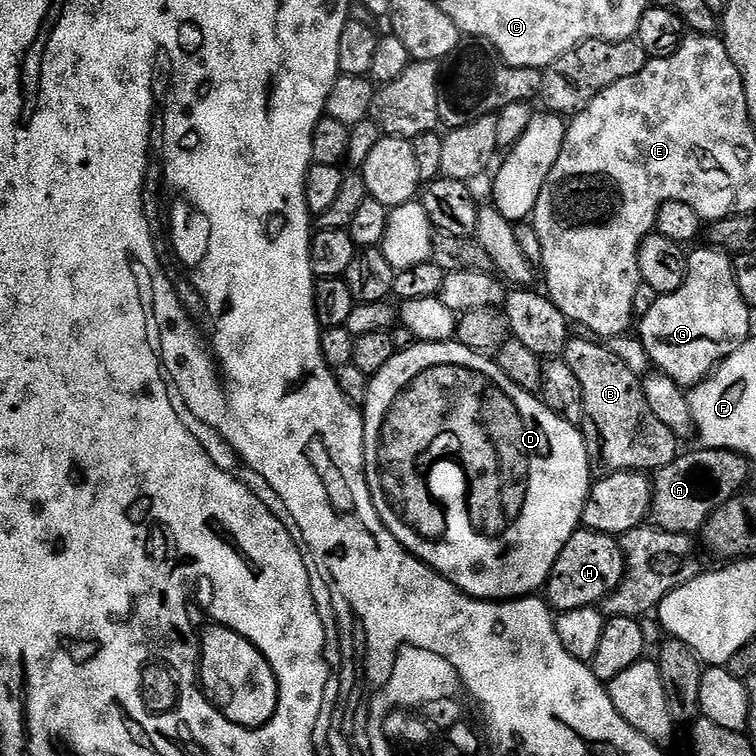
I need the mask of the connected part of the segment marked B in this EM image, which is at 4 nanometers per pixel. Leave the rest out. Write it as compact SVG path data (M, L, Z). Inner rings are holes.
M569 339L562 359L574 370L578 382L582 382L582 431L589 461L596 466L601 464L608 472L644 472L674 462L678 437L663 422L658 422L654 410L650 410L641 377L622 358L610 354L607 343L587 339Z

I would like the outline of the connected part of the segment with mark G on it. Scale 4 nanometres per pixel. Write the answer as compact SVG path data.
M703 247L697 252L687 253L688 273L678 291L657 296L654 306L650 306L650 314L641 316L638 320L638 338L644 344L649 361L681 386L691 386L706 379L726 357L738 350L740 344L747 342L753 331L753 313L748 304L742 302L742 294L738 294L738 282L734 282L732 256L719 248Z

